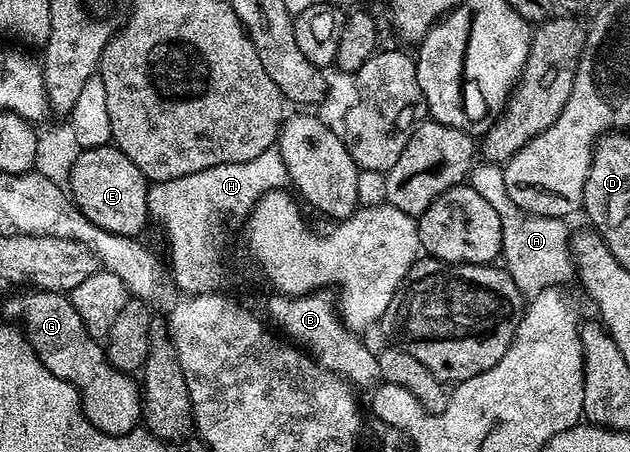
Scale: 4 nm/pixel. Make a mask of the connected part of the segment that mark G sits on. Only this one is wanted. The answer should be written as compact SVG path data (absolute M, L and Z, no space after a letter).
M30 290L18 304L21 327L32 350L56 374L78 389L86 417L101 432L122 436L139 427L142 420L142 390L133 375L116 370L108 362L105 347L93 340L76 314L69 295L60 292Z

